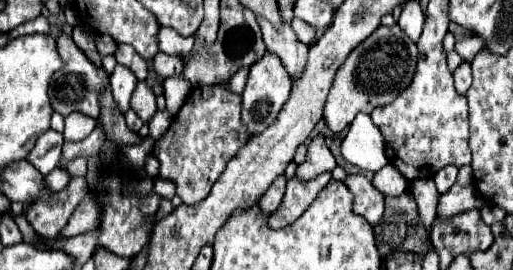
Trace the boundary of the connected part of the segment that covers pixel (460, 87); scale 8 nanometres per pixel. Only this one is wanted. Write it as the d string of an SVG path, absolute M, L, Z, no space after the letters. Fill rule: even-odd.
M463 62L455 72L453 72L453 78L455 78L455 90L459 94L465 94L471 86L471 64L469 62Z

